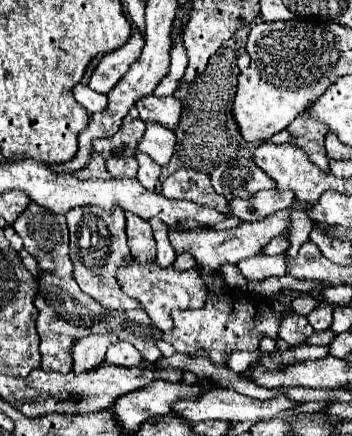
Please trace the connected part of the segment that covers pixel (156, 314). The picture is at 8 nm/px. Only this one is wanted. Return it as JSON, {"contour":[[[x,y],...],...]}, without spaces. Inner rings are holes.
{"contour":[[[132,258],[130,266],[118,268],[116,278],[118,278],[118,284],[122,286],[124,294],[140,300],[144,310],[152,318],[154,326],[160,328],[162,332],[166,332],[166,330],[170,330],[174,326],[172,318],[170,318],[170,312],[174,308],[182,308],[182,310],[186,310],[186,308],[202,308],[204,302],[206,302],[206,286],[202,282],[202,276],[200,276],[198,268],[192,268],[192,270],[176,270],[174,266],[160,268],[156,264],[156,260],[142,266],[140,262],[136,262],[136,258]]]}

